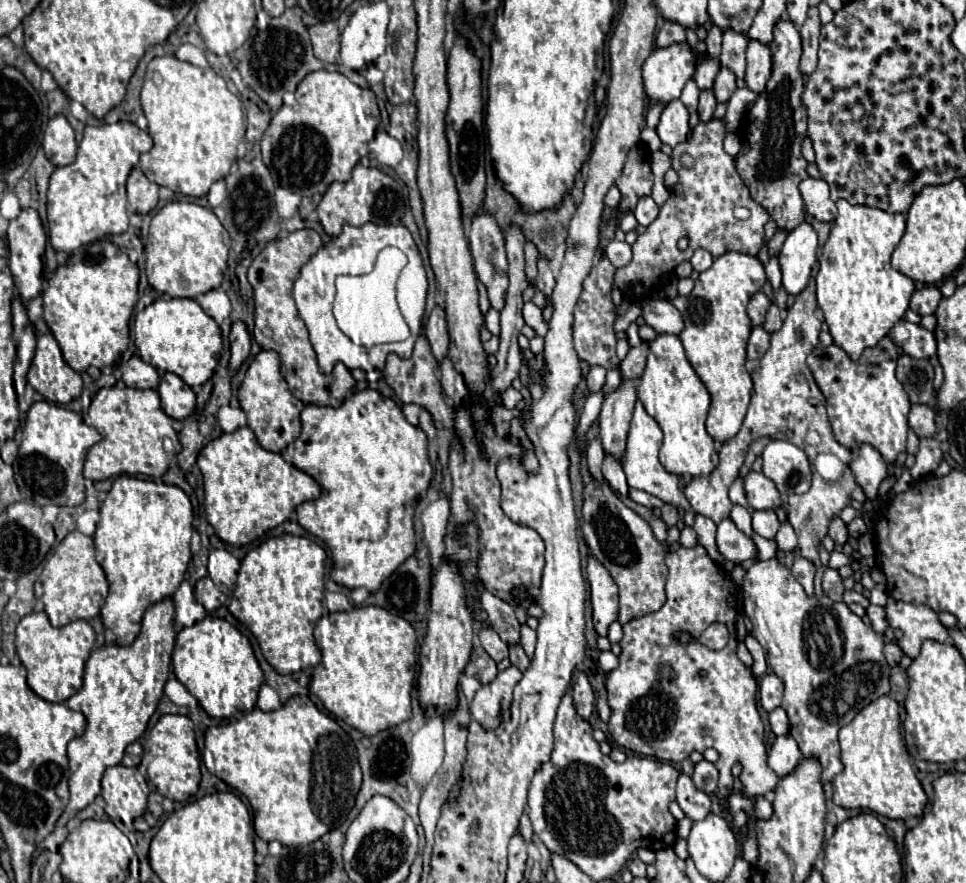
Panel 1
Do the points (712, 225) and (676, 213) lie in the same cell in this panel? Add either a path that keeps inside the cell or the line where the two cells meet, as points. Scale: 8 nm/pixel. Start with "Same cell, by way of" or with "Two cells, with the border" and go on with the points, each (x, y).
Same cell, by way of (695, 223)

